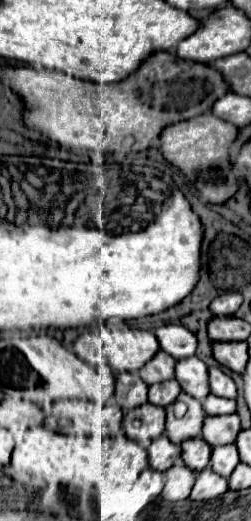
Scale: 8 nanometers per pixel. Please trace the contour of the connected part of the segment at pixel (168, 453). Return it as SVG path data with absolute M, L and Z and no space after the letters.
M159 436L159 438L155 438L155 440L149 444L147 454L149 454L149 466L151 466L153 470L163 472L163 470L167 470L167 468L173 464L173 460L179 456L179 448L177 448L175 444L171 444L171 442L167 440L167 436Z

